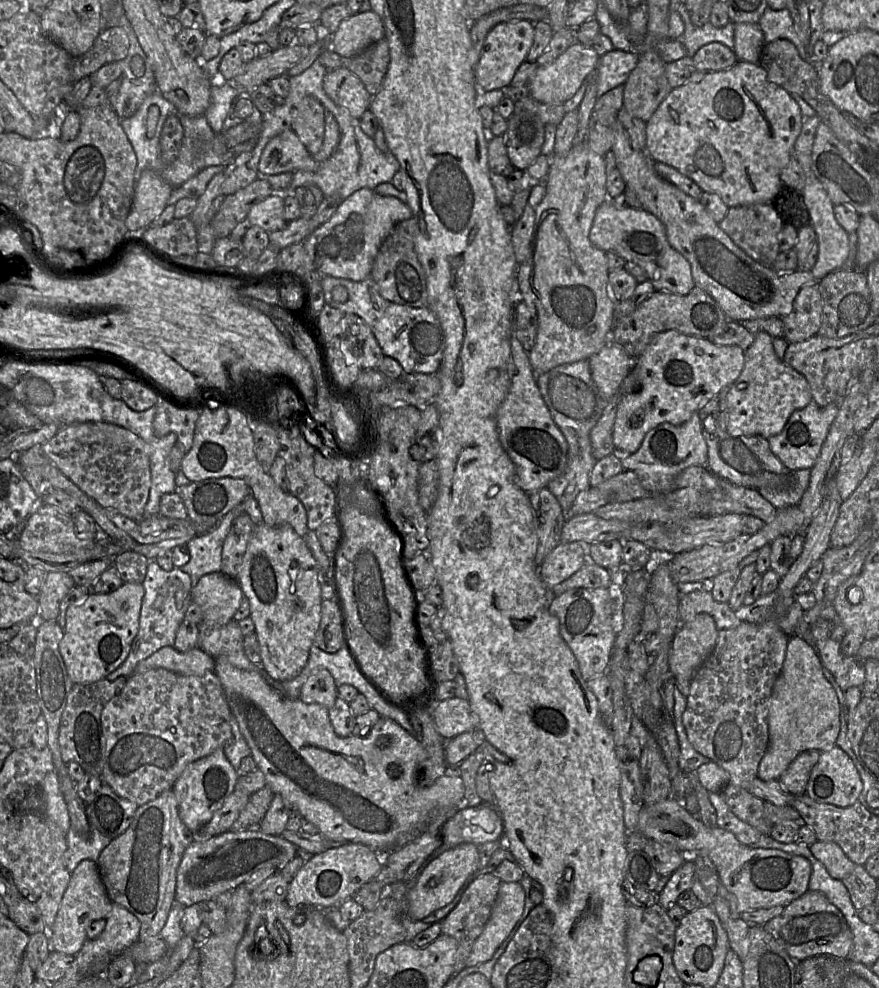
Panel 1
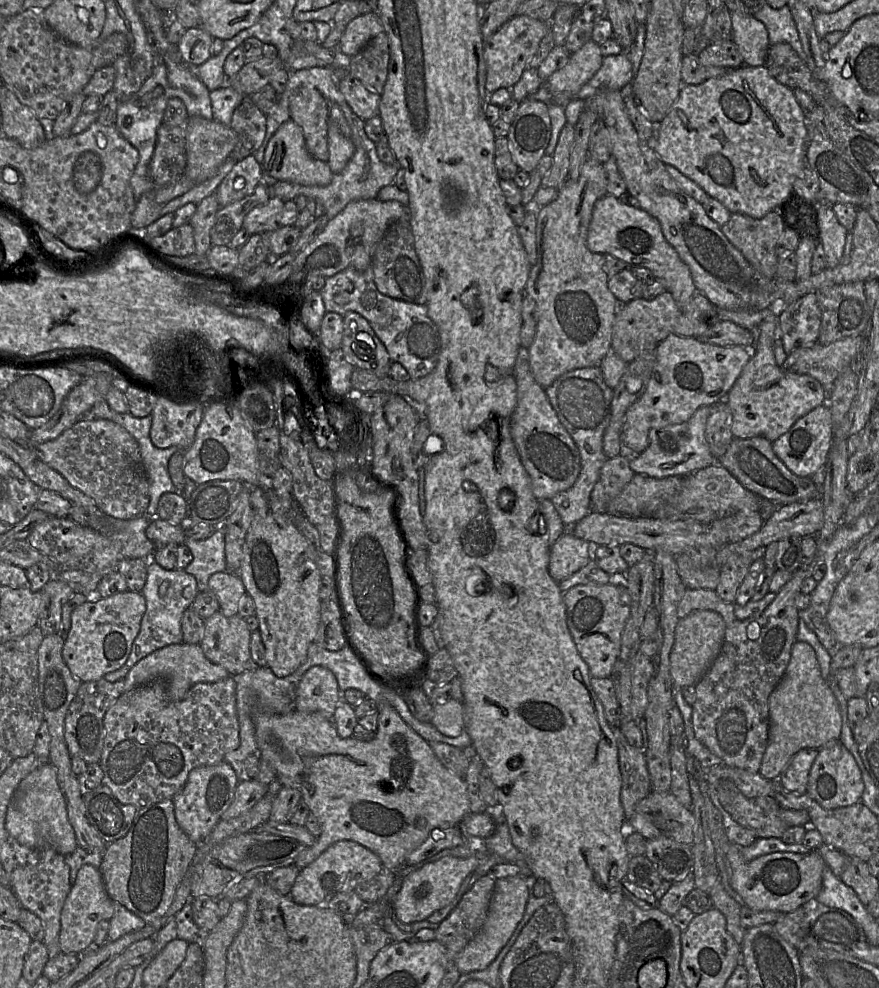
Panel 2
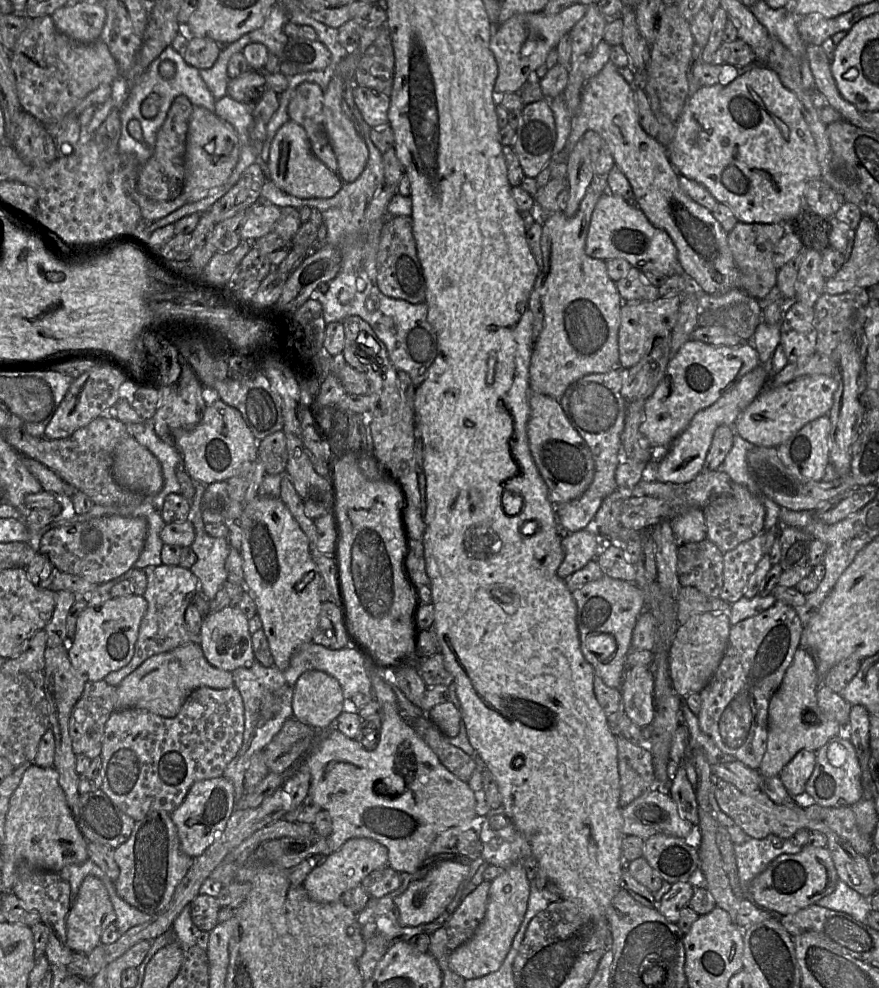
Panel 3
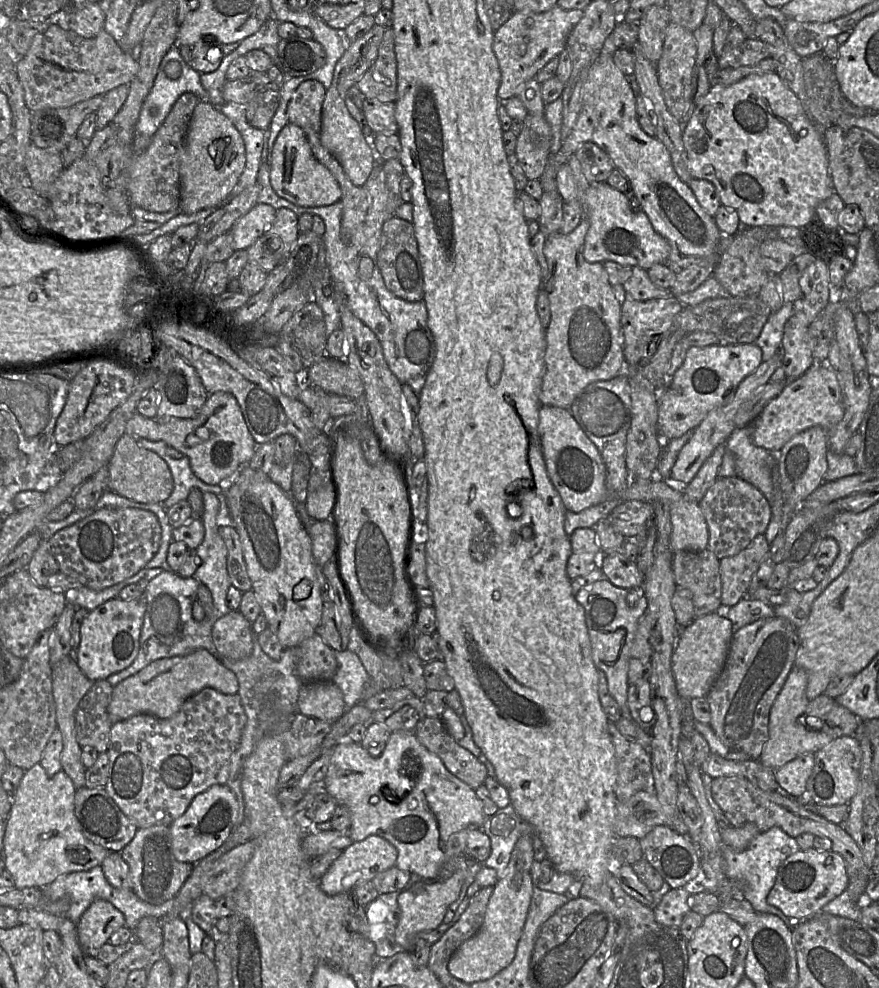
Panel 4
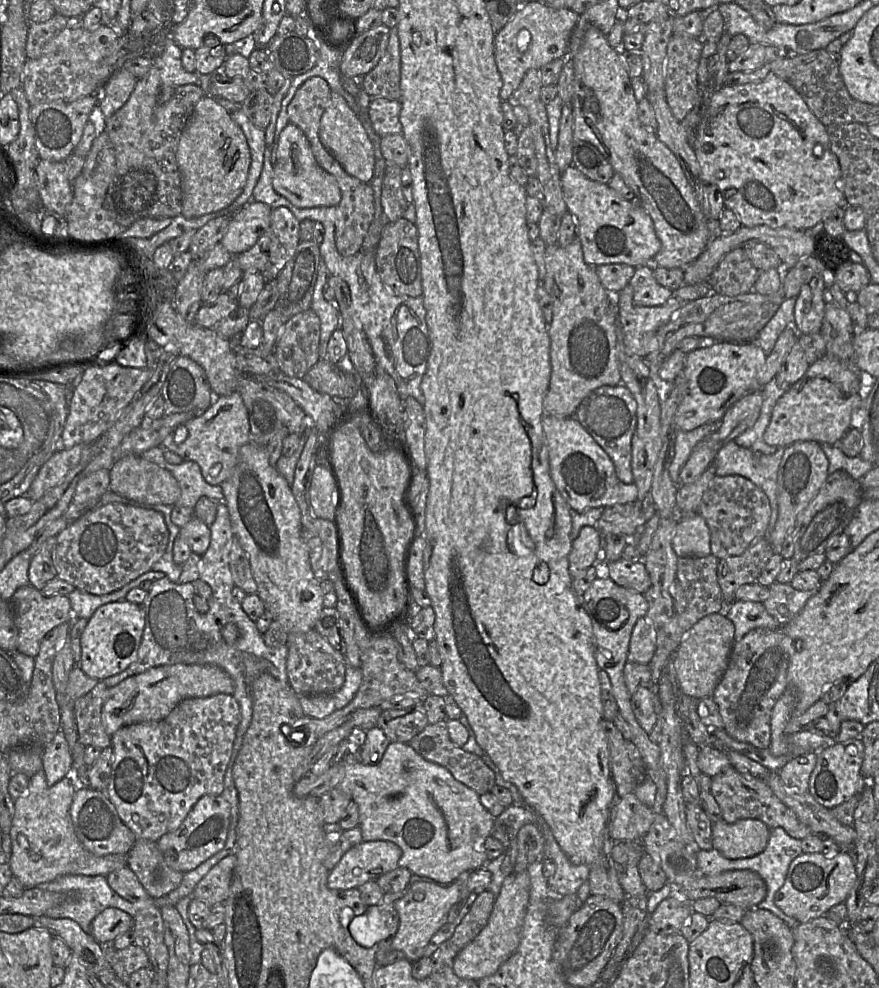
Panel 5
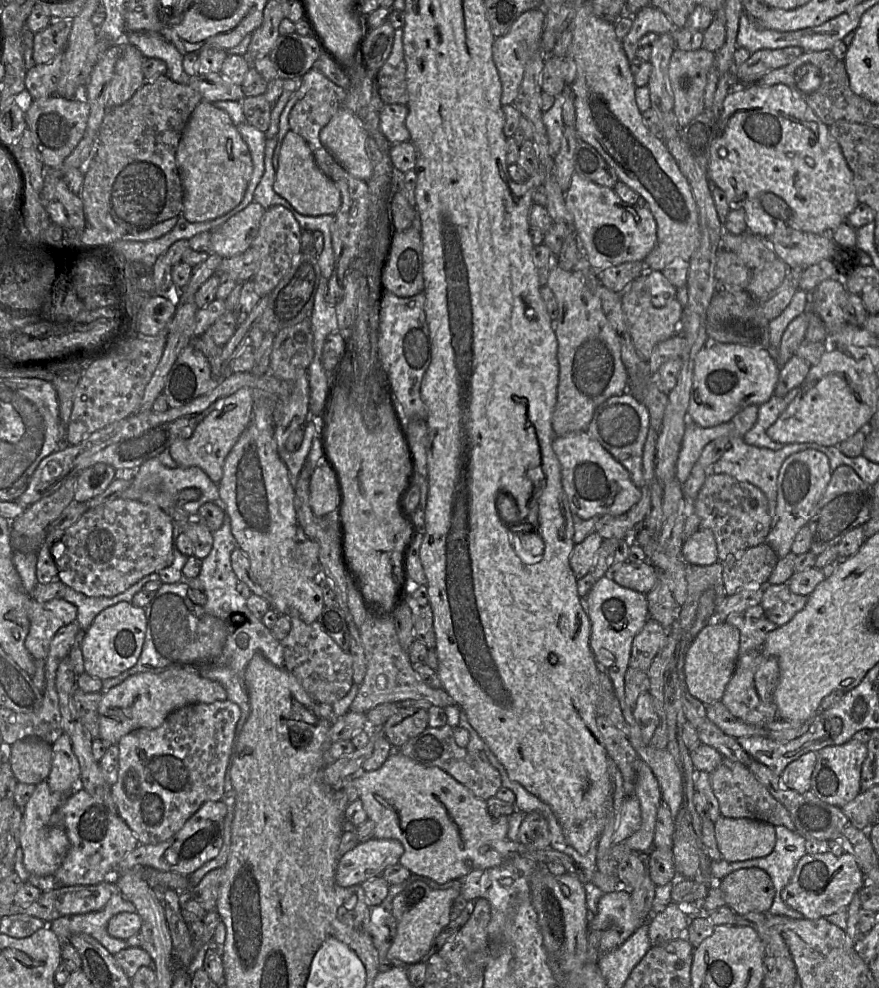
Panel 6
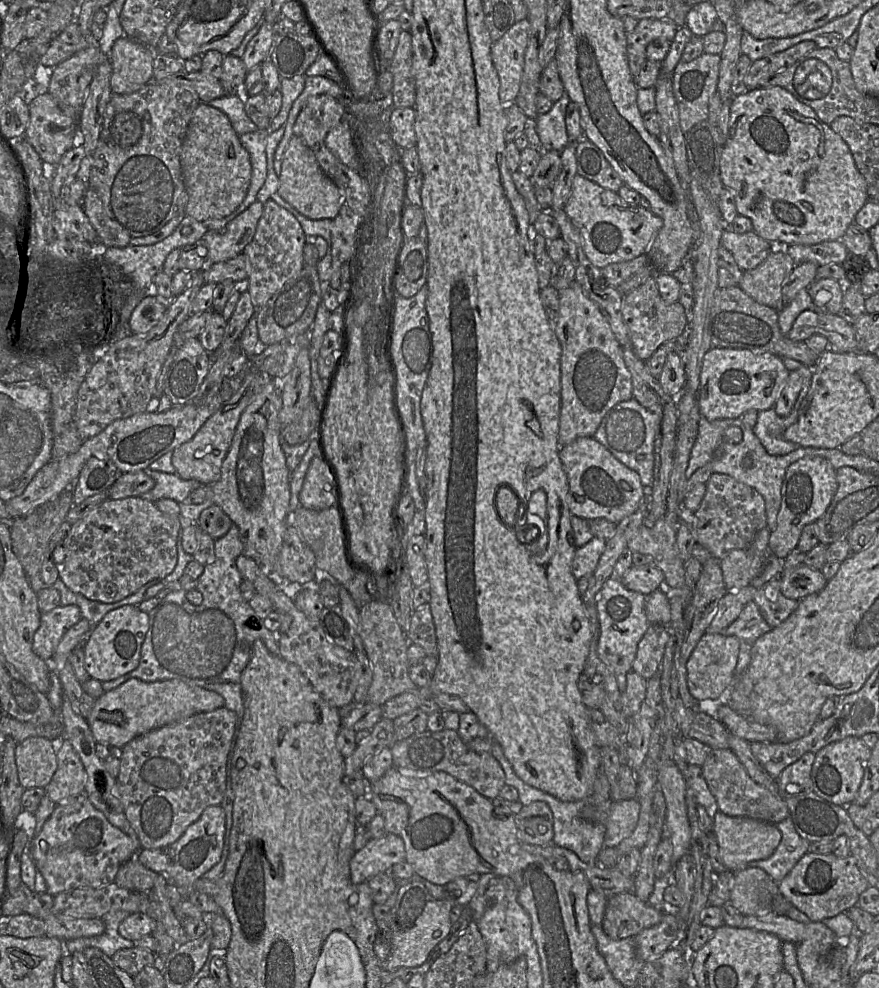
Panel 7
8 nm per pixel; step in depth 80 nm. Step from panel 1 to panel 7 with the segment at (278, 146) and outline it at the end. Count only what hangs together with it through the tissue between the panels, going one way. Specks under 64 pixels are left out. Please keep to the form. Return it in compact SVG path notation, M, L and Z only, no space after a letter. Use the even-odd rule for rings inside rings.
M296 135L291 137L283 154L278 180L278 194L305 217L320 220L337 216L342 201L340 190L321 170L312 150Z

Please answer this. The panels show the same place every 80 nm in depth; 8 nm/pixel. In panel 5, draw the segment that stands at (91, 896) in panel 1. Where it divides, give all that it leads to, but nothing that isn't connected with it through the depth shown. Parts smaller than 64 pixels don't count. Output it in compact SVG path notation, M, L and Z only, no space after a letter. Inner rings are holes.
M108 907L92 921L91 935L102 945L110 945L122 933L133 928L134 918L114 907Z

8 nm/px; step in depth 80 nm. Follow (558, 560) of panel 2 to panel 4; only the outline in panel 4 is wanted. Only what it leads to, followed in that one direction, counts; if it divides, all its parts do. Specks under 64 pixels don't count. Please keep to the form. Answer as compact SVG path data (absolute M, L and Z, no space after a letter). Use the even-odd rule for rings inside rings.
M577 528L569 540L572 553L567 563L567 575L573 580L590 572L604 553L595 528Z

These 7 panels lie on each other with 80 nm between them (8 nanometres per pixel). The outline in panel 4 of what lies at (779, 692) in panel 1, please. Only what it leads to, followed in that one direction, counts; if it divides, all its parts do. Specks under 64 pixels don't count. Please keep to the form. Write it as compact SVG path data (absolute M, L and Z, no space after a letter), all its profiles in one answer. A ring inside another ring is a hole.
M794 666L770 710L769 738L758 759L762 765L777 770L802 753L816 753L835 739L823 731L809 729L799 724L799 718L804 715L810 703L810 700L806 696L807 684L808 675L806 671Z

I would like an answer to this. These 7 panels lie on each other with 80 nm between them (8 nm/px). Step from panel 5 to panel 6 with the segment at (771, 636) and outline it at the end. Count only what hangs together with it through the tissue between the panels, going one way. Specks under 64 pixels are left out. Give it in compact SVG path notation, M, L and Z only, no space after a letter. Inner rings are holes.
M762 650L739 656L735 671L725 688L721 701L730 713L741 721L755 726L767 725L778 718L773 695L779 674L777 660L766 655Z

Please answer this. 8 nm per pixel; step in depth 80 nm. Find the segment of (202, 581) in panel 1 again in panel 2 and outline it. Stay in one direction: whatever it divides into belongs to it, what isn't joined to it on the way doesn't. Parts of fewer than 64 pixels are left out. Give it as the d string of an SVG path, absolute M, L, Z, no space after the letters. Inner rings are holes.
M214 573L208 580L208 589L216 595L219 611L223 615L230 617L238 614L239 603L246 589L237 573Z

